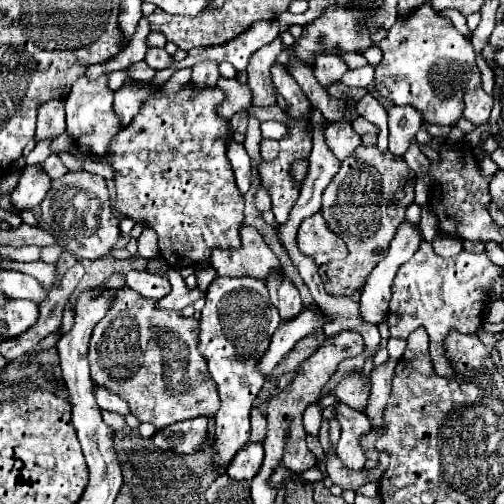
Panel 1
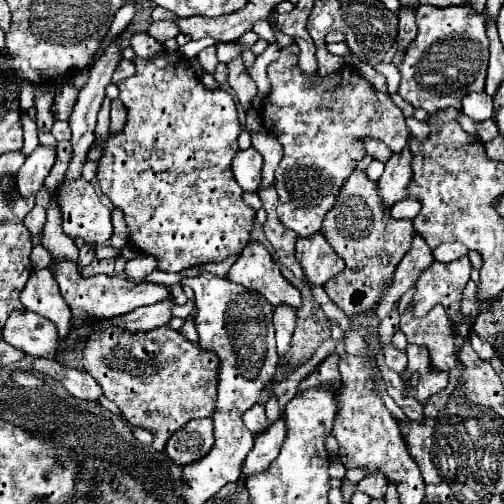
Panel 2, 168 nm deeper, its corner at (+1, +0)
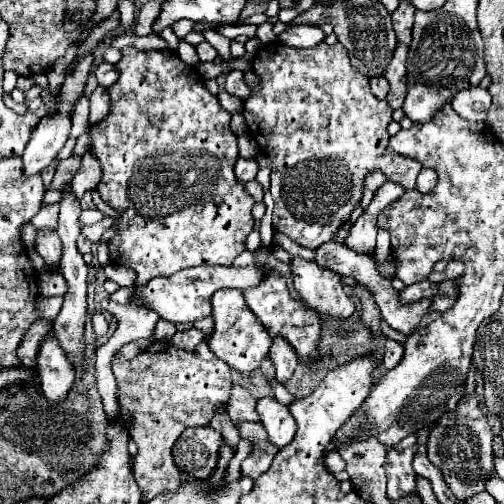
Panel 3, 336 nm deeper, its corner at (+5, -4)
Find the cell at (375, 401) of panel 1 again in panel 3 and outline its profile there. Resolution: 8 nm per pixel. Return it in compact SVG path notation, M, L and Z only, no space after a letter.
M387 339L387 343L385 343L385 359L383 359L387 371L393 369L401 361L401 357L403 357L403 345Z

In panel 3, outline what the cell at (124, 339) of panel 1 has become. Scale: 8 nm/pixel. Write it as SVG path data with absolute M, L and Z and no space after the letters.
M155 341L132 360L113 357L111 369L117 379L117 401L123 421L131 431L131 439L139 447L133 465L133 475L139 489L145 493L143 499L149 501L159 493L175 491L181 485L181 471L173 463L171 447L187 427L205 427L213 419L217 403L225 403L229 399L229 391L233 387L231 369L227 367L227 363L221 363L219 359L206 361L191 351L185 351L165 341Z

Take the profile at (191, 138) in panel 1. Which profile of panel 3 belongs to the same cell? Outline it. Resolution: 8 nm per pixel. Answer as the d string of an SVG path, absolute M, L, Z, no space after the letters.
M125 47L121 53L123 57L115 65L119 81L109 87L111 111L91 127L91 151L103 169L97 193L107 205L121 211L119 233L109 241L111 263L131 267L137 273L137 285L145 285L153 277L169 277L201 263L229 267L245 249L245 239L253 231L251 207L255 203L233 173L237 137L229 129L231 113L207 91L197 69L183 63L175 51L139 51Z

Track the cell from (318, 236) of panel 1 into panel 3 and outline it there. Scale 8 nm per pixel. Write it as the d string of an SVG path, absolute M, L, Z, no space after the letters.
M293 257L291 273L295 291L307 307L337 319L345 319L355 313L355 305L345 295L341 277L335 271L319 267L315 261Z

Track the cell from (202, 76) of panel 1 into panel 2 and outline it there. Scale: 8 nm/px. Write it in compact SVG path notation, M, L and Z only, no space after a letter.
M207 47L207 49L203 49L199 55L197 55L197 59L199 59L199 63L201 63L201 67L207 71L207 73L213 73L215 71L215 67L217 67L217 57L215 57L215 47Z

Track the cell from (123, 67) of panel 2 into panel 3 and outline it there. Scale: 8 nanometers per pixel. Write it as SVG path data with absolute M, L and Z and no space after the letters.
M103 61L103 63L99 65L99 69L97 69L97 81L99 81L99 85L103 85L103 87L111 87L111 85L117 81L117 69L115 69L115 65Z

